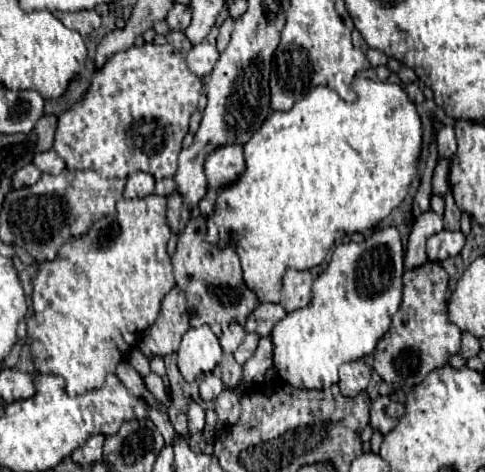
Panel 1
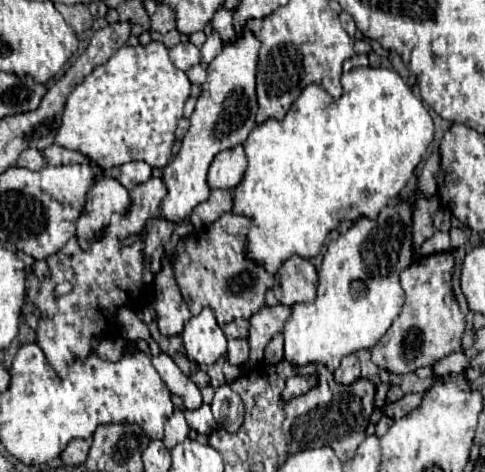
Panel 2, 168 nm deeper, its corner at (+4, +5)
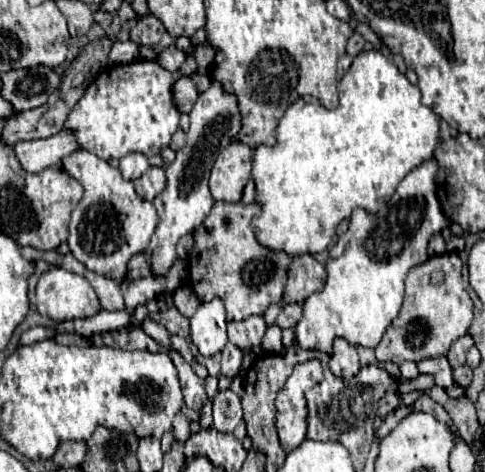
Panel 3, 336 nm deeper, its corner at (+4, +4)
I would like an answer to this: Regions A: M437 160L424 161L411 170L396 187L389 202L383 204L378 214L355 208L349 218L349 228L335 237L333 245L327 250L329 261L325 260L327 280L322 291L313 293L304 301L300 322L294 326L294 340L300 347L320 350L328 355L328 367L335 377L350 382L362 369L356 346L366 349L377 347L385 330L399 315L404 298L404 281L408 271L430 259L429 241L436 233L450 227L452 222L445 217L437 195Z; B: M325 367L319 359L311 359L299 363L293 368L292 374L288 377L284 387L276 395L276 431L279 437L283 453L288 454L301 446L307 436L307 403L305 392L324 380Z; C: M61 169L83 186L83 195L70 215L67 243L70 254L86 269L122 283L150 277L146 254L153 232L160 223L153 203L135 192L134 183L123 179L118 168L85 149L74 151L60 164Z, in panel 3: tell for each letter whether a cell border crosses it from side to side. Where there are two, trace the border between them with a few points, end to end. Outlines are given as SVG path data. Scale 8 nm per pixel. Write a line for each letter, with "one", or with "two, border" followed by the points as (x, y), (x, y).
A: two, border (355, 346), (345, 338), (337, 337), (332, 342), (332, 350), (328, 356)
B: one
C: two, border (145, 252), (137, 253), (126, 264), (125, 278)

